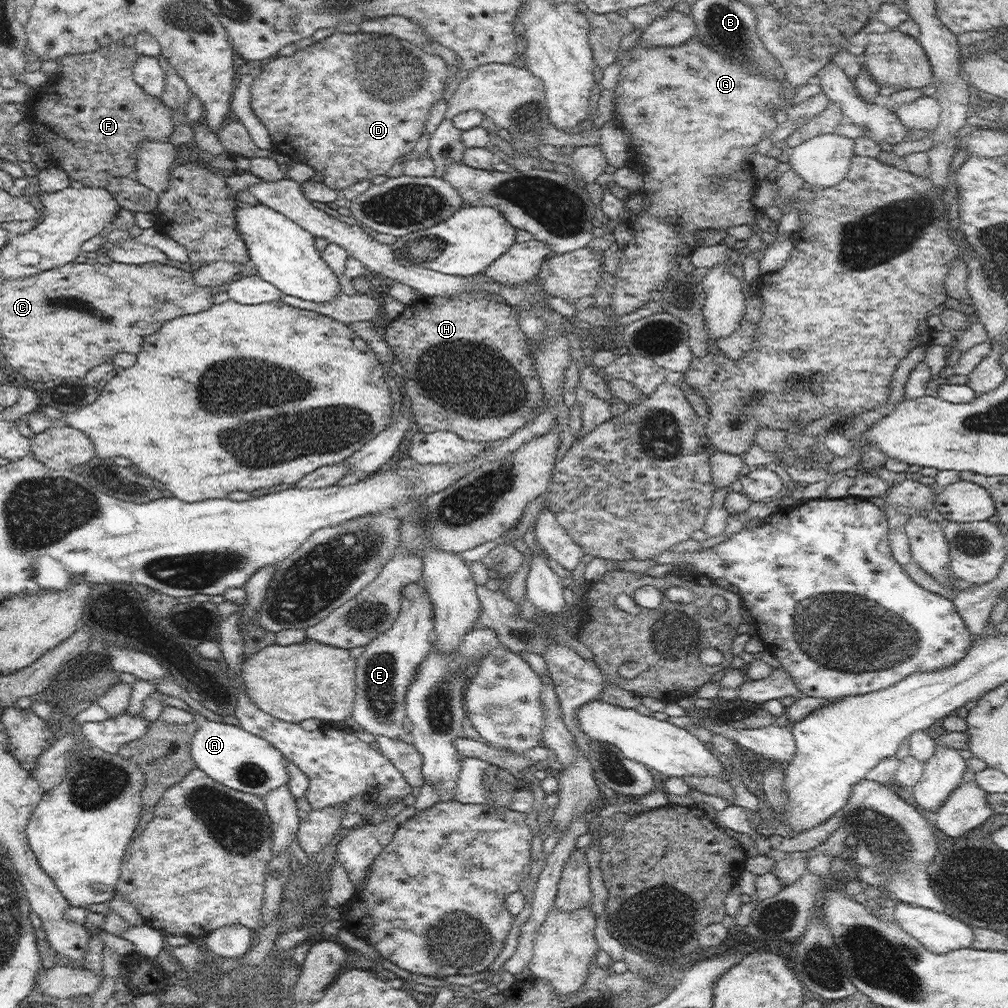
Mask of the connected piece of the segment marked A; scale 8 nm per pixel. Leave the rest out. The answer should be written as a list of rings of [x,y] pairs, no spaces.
[[[200,713],[193,714],[191,728],[196,730],[196,734],[190,742],[190,759],[210,779],[231,789],[255,794],[262,799],[270,790],[289,781],[285,756],[264,738],[237,725],[210,721]]]

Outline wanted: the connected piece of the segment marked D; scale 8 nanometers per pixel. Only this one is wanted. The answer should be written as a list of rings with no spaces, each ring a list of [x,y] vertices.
[[[334,31],[331,36],[315,41],[312,46],[295,52],[290,57],[280,56],[264,65],[258,78],[254,78],[251,84],[251,107],[254,114],[271,134],[274,150],[291,156],[292,159],[298,158],[302,163],[310,165],[316,170],[316,174],[324,176],[322,184],[326,184],[328,188],[332,188],[332,190],[336,190],[338,194],[341,194],[344,189],[360,183],[362,180],[372,180],[375,176],[386,174],[396,164],[396,159],[399,156],[412,152],[419,138],[426,132],[424,125],[425,121],[428,120],[428,111],[434,106],[435,102],[442,98],[445,84],[448,83],[446,79],[451,70],[451,67],[440,56],[437,56],[434,51],[418,47],[391,34],[362,31],[349,34]]]

